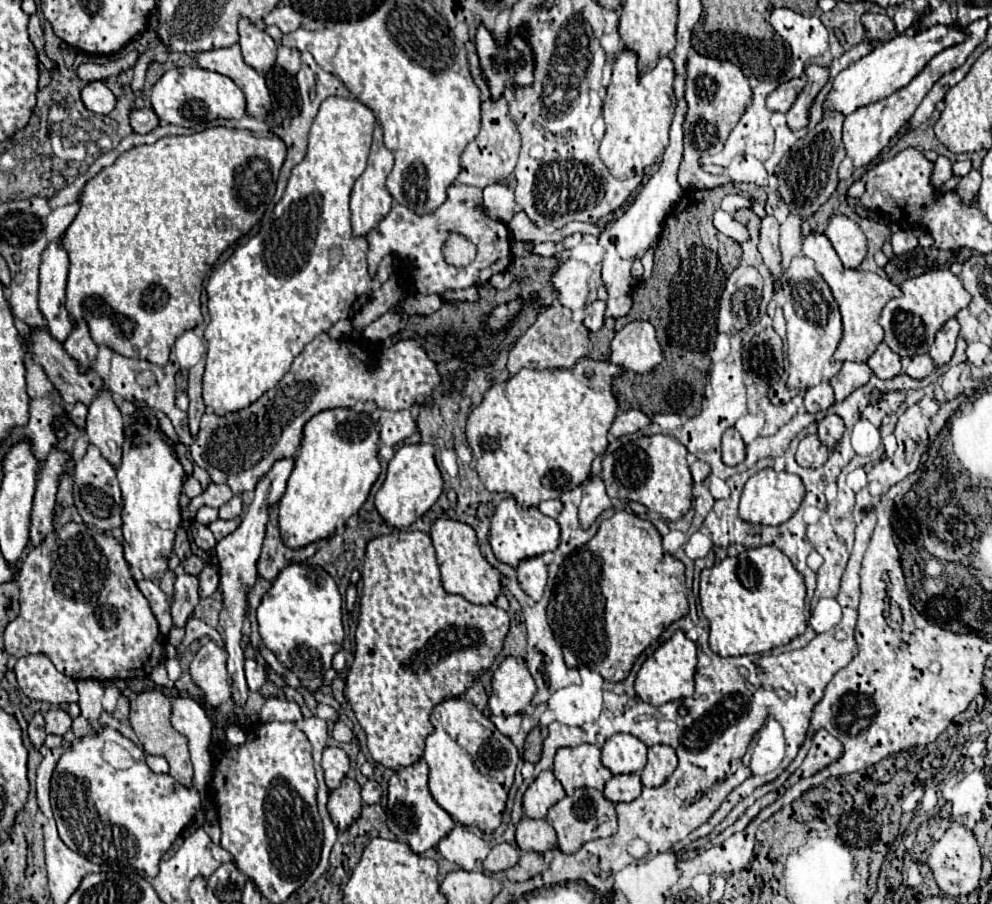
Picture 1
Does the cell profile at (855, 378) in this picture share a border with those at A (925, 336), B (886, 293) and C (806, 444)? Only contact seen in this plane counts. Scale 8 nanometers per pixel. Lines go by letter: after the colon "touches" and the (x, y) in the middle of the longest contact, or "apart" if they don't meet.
A: apart
B: touches (854, 361)
C: apart

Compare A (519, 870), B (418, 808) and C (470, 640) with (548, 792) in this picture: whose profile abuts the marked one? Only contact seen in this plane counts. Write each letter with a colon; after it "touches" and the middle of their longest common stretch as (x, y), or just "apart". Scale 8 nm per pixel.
A: apart
B: apart
C: apart

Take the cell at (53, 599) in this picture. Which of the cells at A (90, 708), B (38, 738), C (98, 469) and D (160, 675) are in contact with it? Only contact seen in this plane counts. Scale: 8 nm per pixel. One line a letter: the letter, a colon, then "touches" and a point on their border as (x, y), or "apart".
A: touches (89, 678)
B: apart
C: touches (95, 528)
D: touches (155, 667)

